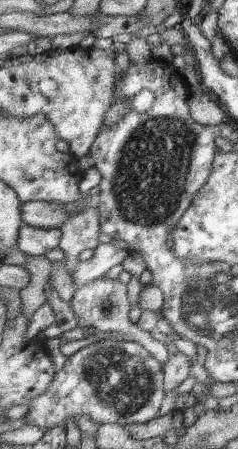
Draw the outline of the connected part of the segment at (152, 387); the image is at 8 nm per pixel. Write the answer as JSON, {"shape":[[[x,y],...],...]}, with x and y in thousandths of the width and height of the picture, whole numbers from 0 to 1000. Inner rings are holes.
{"shape":[[[550,755],[408,757],[282,797],[265,822],[235,826],[202,866],[118,895],[122,915],[101,931],[118,947],[172,951],[189,962],[227,955],[227,951],[277,949],[282,933],[319,924],[366,924],[382,938],[429,947],[483,942],[525,949],[550,942],[613,942],[672,929],[668,913],[693,880],[681,817],[676,806],[626,788],[618,777]]]}

